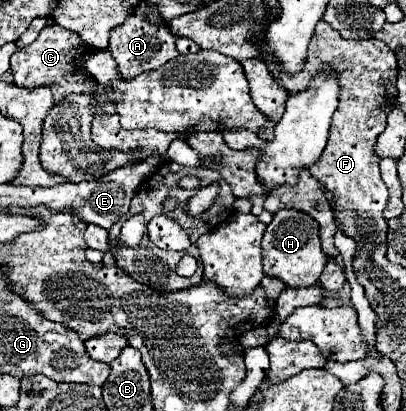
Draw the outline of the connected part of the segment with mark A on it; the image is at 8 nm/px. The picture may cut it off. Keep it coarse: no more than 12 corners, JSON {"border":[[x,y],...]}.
{"border":[[129,16],[107,50],[125,80],[179,54],[167,24]]}

